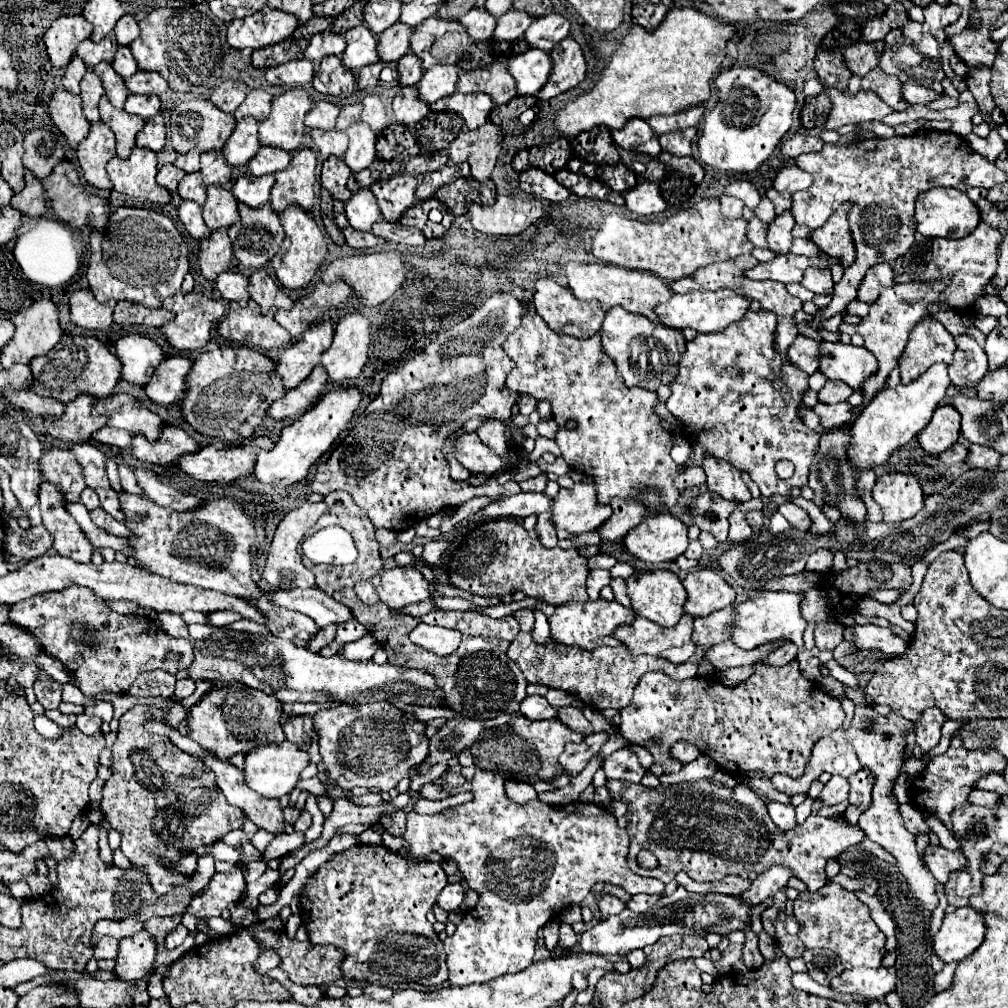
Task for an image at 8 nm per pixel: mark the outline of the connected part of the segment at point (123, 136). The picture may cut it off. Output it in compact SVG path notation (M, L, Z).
M102 96L102 100L100 100L100 118L116 134L116 152L122 158L128 156L134 146L136 132L144 126L144 118L134 116L134 114L126 112L124 108L114 108L108 100L108 96Z

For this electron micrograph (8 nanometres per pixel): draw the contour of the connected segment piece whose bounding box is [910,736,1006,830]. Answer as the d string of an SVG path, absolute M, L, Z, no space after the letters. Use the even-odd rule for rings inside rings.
M952 736L950 748L942 754L942 756L934 756L928 764L928 768L914 780L914 788L910 788L910 796L916 802L916 806L920 806L920 810L928 812L928 814L936 814L948 830L952 830L952 822L950 822L950 812L954 808L962 808L968 806L966 796L972 788L972 784L986 776L988 772L1004 772L1006 760L998 754L998 752L986 752L986 750L978 750L978 752L968 752L962 744L958 736Z

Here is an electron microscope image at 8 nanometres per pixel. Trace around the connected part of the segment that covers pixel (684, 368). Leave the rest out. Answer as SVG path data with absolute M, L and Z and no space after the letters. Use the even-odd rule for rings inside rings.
M768 310L746 312L744 320L726 328L718 334L698 334L692 342L686 344L686 352L680 358L680 370L674 382L670 384L670 398L666 408L680 420L686 422L686 432L692 438L692 456L688 464L702 464L704 454L712 454L732 462L738 470L746 470L752 480L758 484L762 496L782 494L790 496L792 486L804 486L808 480L808 470L812 458L818 452L820 430L810 430L798 416L798 406L802 404L802 394L808 388L808 376L796 372L788 364L786 356L780 356L774 350L776 338L776 314ZM788 458L794 462L796 472L790 480L780 480L774 472L778 460Z

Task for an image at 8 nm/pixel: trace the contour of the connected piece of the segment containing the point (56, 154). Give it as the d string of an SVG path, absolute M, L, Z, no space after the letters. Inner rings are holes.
M36 128L28 132L24 148L24 166L32 170L40 180L46 178L52 172L52 168L64 160L60 134L50 132L46 128Z

